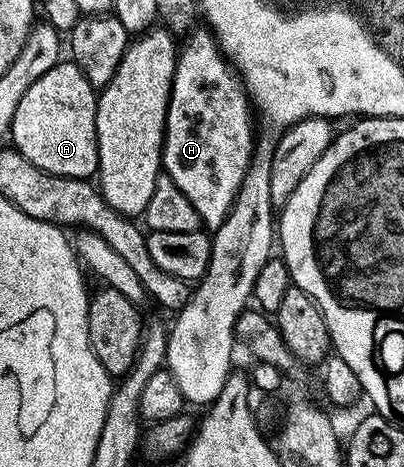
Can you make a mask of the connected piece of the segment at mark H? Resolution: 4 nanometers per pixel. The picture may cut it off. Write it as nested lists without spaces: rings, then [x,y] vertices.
[[[195,28],[189,31],[185,38],[186,43],[183,46],[181,43],[178,50],[178,63],[174,69],[174,79],[170,81],[170,103],[166,113],[166,130],[162,134],[162,170],[170,177],[172,184],[176,184],[176,188],[180,188],[180,192],[184,192],[184,196],[188,196],[188,204],[192,204],[192,208],[196,208],[199,223],[207,231],[215,232],[221,228],[221,225],[224,224],[227,216],[229,216],[234,201],[236,201],[240,192],[241,182],[244,180],[245,173],[252,168],[253,162],[250,161],[254,158],[254,122],[256,126],[256,114],[252,109],[250,96],[246,92],[246,87],[242,84],[238,71],[227,62],[225,54],[222,53],[222,50],[218,47],[218,42],[214,39],[213,33],[206,28]]]

